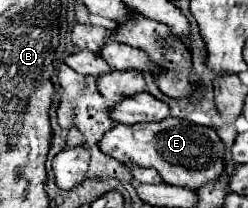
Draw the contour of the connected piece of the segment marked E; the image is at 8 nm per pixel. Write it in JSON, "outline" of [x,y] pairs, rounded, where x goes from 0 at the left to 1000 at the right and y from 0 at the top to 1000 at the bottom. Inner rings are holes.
{"outline":[[[669,563],[637,591],[468,601],[419,639],[419,659],[395,678],[395,707],[411,707],[411,736],[476,764],[484,784],[524,774],[556,803],[613,803],[645,832],[661,880],[758,909],[798,909],[831,870],[863,870],[903,803],[903,697],[871,630],[710,563]]]}

